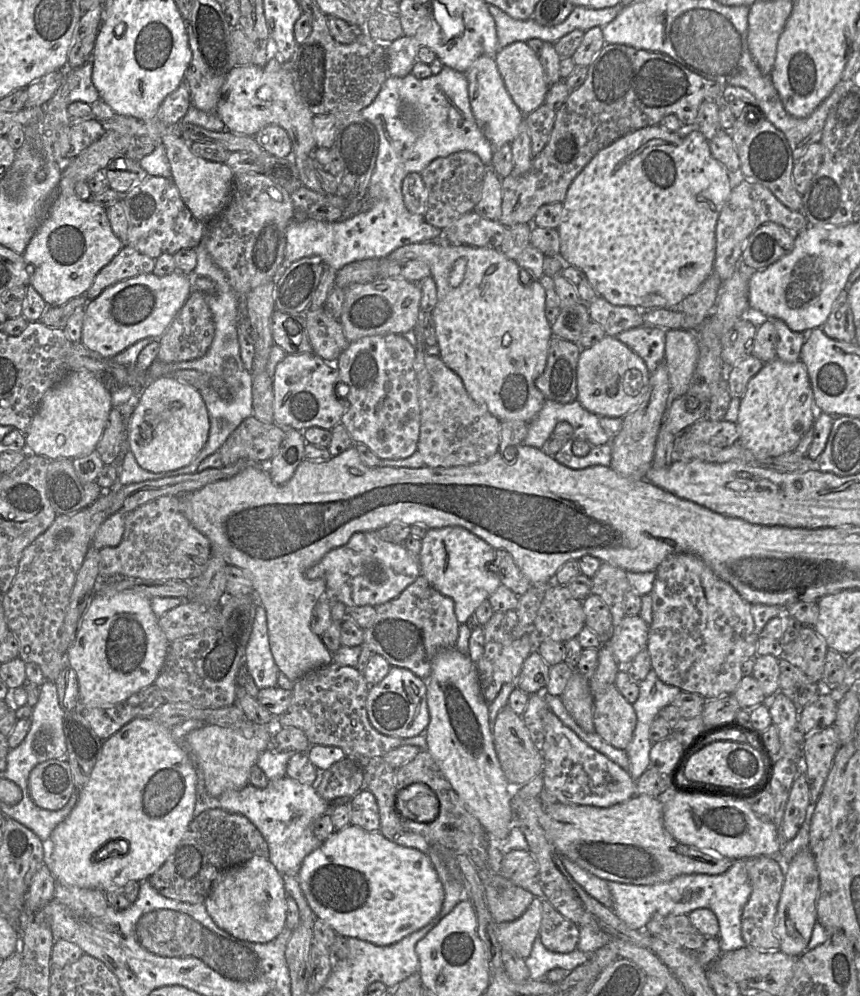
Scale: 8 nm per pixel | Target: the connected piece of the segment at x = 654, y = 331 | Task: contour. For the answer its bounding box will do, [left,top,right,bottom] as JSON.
[616,325,671,374]

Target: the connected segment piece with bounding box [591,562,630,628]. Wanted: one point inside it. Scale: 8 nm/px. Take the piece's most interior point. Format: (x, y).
(610, 583)

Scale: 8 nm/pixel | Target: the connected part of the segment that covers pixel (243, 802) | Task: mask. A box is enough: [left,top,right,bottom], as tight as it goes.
[194,769,329,877]

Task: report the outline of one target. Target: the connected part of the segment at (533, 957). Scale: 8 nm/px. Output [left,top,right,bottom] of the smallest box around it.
[525,936,591,980]

